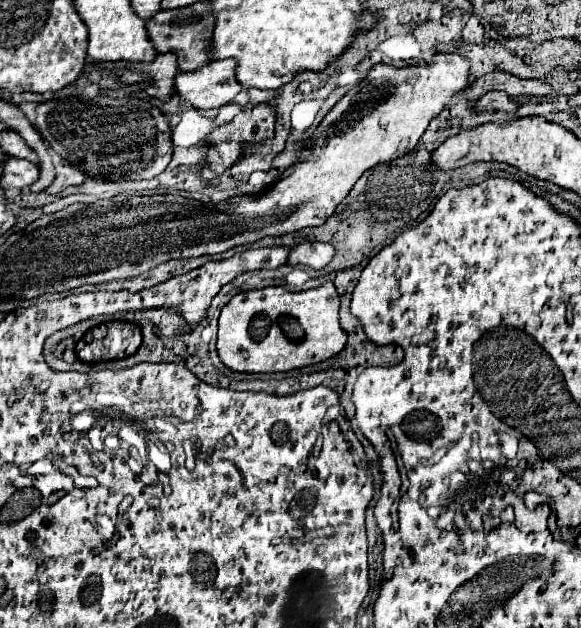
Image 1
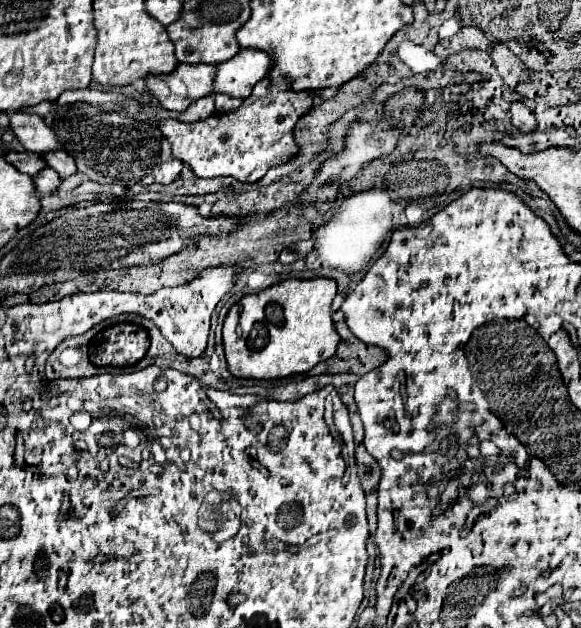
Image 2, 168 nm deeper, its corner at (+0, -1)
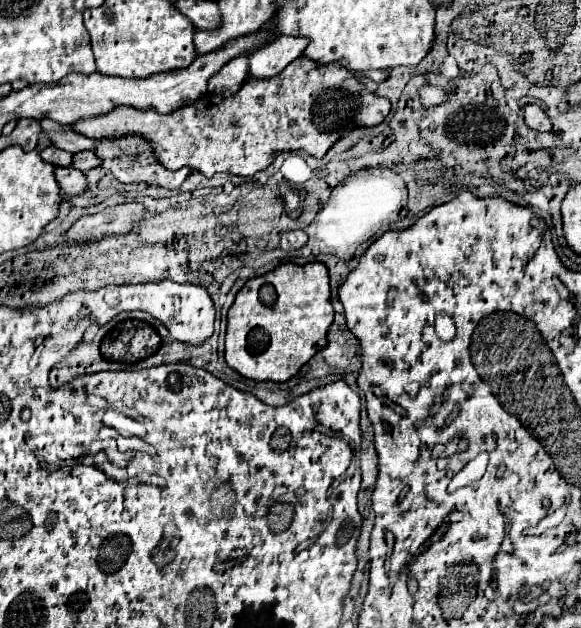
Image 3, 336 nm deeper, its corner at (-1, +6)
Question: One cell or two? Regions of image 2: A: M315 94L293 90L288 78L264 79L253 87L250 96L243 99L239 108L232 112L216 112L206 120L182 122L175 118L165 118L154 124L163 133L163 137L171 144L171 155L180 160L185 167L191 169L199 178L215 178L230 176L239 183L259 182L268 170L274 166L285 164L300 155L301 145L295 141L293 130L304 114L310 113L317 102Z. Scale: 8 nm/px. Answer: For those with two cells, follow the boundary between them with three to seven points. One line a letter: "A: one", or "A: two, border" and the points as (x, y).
A: one

